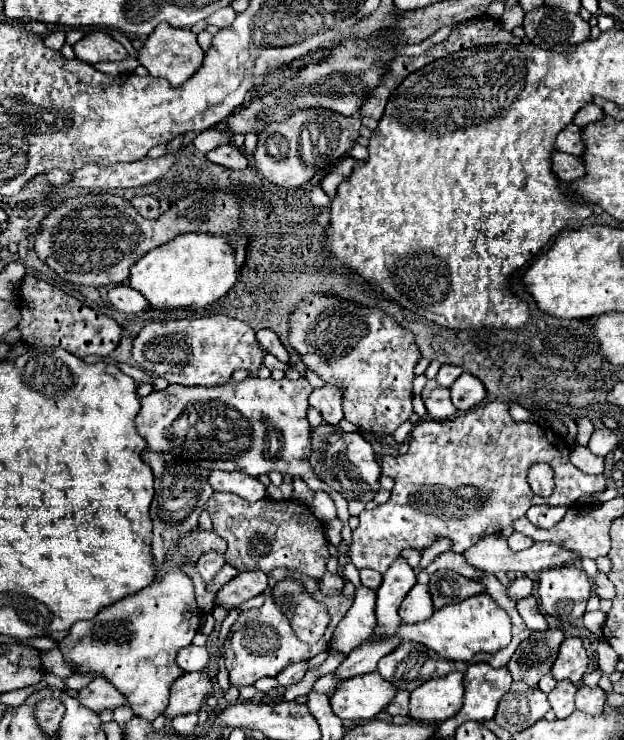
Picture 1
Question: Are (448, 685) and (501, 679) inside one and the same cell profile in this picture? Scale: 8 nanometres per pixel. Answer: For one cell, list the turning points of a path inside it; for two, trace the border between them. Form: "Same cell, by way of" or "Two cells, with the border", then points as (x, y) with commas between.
Two cells, with the border (457, 714), (459, 713), (459, 710), (461, 710), (461, 708), (463, 707), (463, 700), (465, 695), (465, 687), (463, 686), (463, 670)

